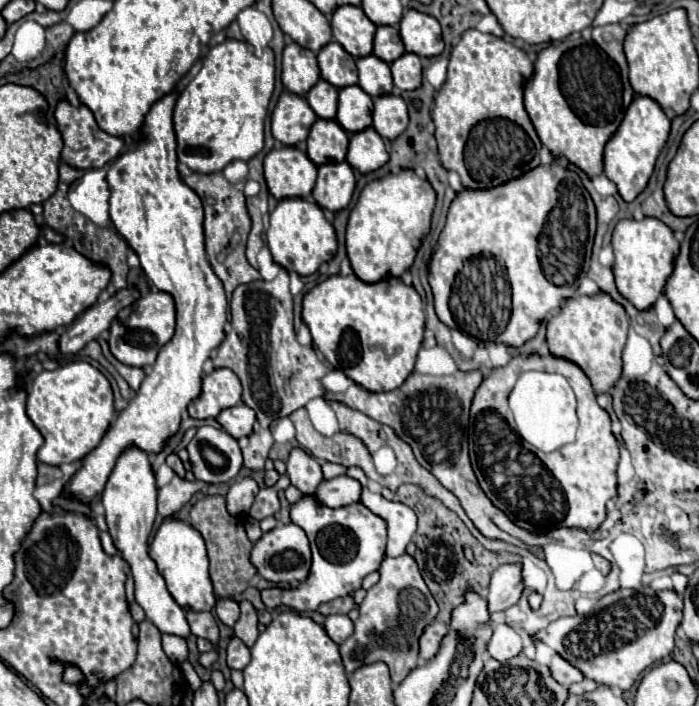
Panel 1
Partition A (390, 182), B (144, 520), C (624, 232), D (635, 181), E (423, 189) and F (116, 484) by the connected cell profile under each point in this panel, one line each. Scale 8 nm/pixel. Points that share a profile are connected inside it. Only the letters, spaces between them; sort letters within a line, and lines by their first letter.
A E
B F
C
D

